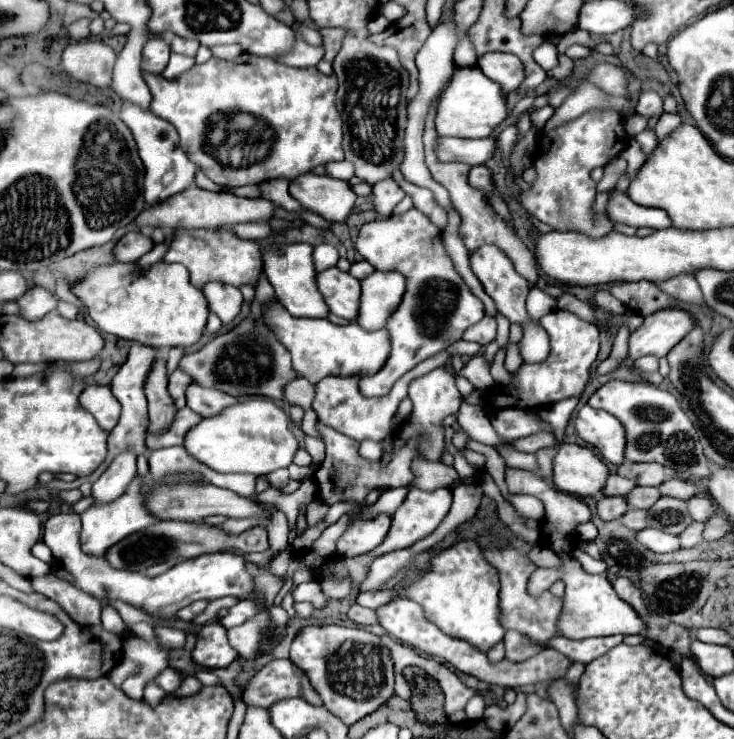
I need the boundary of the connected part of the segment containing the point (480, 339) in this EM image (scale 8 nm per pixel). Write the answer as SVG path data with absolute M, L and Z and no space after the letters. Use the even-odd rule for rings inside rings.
M486 315L482 321L472 325L470 329L466 329L462 339L464 341L476 341L480 345L488 345L490 341L494 341L494 337L496 337L496 319Z

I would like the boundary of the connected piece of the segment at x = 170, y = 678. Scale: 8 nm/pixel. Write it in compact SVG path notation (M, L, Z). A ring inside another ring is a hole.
M166 667L166 669L158 675L156 681L158 681L160 687L166 689L166 693L174 693L174 691L180 687L180 683L182 683L180 673L182 673L182 671L178 671L178 669L174 669L174 667Z

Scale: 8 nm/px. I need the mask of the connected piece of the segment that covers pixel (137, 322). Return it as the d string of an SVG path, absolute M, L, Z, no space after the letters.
M110 263L90 271L72 293L88 307L100 331L154 349L194 345L210 315L204 293L190 283L188 269L180 263L156 263L148 271L140 271L134 263Z

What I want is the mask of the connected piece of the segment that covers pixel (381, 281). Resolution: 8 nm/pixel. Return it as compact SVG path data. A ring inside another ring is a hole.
M374 271L362 279L360 313L356 323L366 331L384 329L388 317L404 295L404 275L396 271Z

